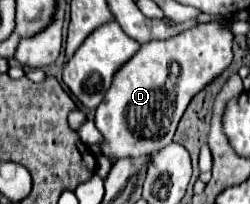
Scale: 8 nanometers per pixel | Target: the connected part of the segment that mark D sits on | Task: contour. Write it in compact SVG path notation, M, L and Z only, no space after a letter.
M208 21L166 41L144 43L136 57L114 77L112 87L96 109L96 127L104 135L102 153L118 159L140 157L172 143L178 121L192 97L216 81L232 63L232 41L234 35L228 21Z

